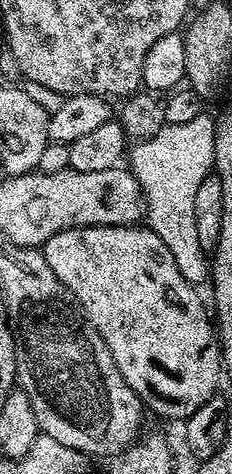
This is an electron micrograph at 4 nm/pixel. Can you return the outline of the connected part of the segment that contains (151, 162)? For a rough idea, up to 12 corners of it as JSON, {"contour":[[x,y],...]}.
{"contour":[[216,118],[136,140],[146,224],[196,287],[209,255],[193,203],[213,173]]}

